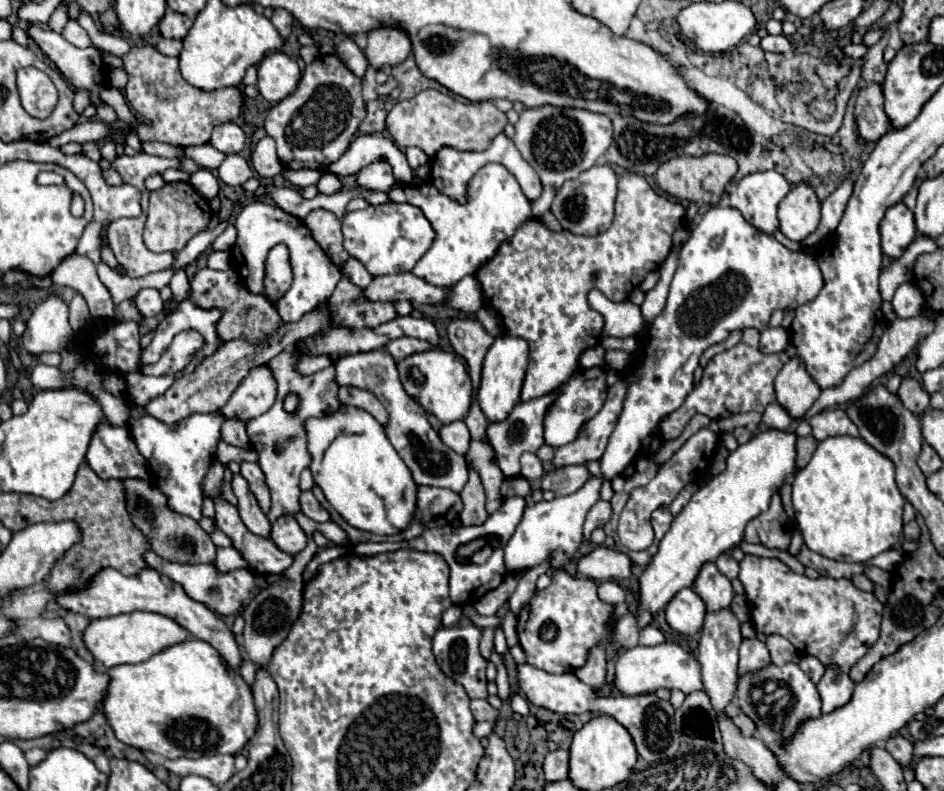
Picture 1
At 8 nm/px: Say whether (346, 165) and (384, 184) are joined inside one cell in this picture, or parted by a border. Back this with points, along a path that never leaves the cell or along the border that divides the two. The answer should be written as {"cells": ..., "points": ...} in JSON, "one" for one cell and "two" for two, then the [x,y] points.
{"cells":"two","points":[[358,175],[365,166],[377,160],[386,160],[393,167],[396,183]]}

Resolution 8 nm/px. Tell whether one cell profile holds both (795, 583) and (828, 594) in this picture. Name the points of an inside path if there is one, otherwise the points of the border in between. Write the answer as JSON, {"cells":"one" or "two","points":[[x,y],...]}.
{"cells":"one","points":[[813,588]]}

